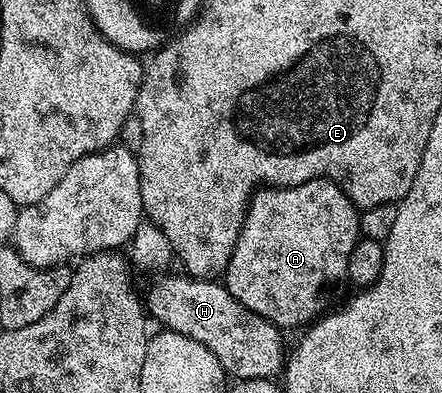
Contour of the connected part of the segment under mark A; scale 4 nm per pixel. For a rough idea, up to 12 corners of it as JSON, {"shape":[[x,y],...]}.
{"shape":[[331,179],[253,191],[222,282],[281,329],[333,306],[361,238]]}

